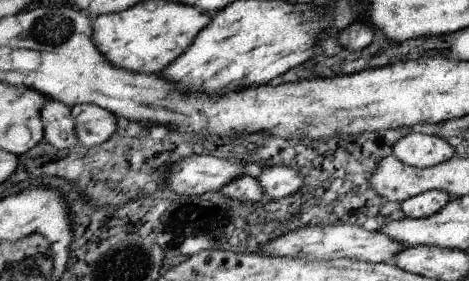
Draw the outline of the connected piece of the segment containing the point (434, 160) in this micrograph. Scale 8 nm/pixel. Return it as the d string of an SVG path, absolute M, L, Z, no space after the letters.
M407 134L393 144L393 156L411 168L437 168L453 156L453 148L429 134Z

